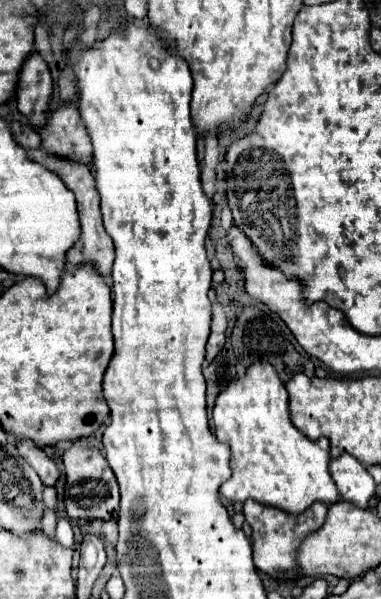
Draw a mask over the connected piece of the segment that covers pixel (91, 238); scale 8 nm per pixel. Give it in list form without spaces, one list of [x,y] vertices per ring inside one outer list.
[[[42,149],[36,151],[28,151],[28,159],[48,167],[50,171],[54,171],[68,189],[72,189],[72,193],[76,195],[76,203],[78,203],[78,215],[80,215],[80,223],[82,223],[82,237],[76,241],[74,249],[68,253],[68,261],[72,265],[84,265],[84,263],[92,263],[98,273],[102,277],[108,277],[112,273],[112,263],[114,263],[114,243],[110,239],[110,235],[104,231],[102,225],[102,213],[100,213],[100,195],[96,191],[96,183],[92,173],[88,171],[88,167],[80,165],[80,163],[72,163],[68,159],[60,159],[60,157],[52,157],[48,153],[44,153]]]

